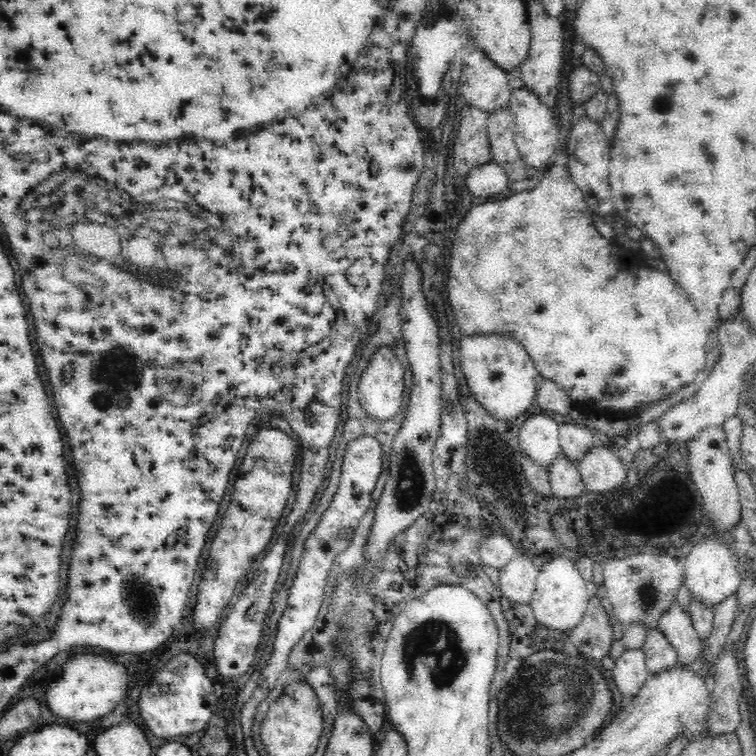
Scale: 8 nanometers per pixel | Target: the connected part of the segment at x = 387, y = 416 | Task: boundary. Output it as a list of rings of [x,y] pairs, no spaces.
[[[380,346],[376,350],[376,354],[372,356],[366,372],[360,378],[357,390],[361,406],[368,416],[384,422],[392,420],[398,414],[404,402],[404,368],[400,366],[398,358],[392,354],[390,348]]]

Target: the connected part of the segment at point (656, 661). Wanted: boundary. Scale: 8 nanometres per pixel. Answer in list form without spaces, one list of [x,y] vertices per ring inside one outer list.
[[[658,628],[648,630],[643,648],[650,674],[672,669],[672,664],[676,664],[679,660],[678,651],[674,649],[668,638]]]

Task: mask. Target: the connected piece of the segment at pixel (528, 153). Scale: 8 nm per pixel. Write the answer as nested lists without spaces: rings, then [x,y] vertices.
[[[525,85],[511,90],[508,107],[515,120],[515,144],[524,165],[526,168],[548,169],[559,145],[559,126],[552,107],[542,104]]]

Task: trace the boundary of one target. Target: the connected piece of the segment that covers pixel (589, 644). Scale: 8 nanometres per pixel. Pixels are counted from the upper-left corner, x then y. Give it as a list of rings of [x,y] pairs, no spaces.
[[[590,597],[583,620],[569,632],[574,647],[588,659],[601,660],[614,642],[610,616],[600,598]]]

